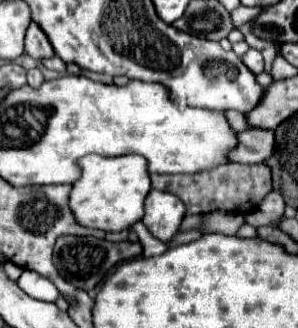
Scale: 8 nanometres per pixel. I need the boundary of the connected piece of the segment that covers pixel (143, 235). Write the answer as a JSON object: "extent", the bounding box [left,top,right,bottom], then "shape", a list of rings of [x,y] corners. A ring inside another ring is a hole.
{"extent":[133,222,167,258],"shape":[[[137,222],[133,226],[135,234],[139,236],[139,242],[143,246],[143,256],[146,258],[157,256],[157,254],[163,254],[167,250],[167,244],[161,244],[157,238],[149,234],[149,230],[145,228],[143,222]]]}

